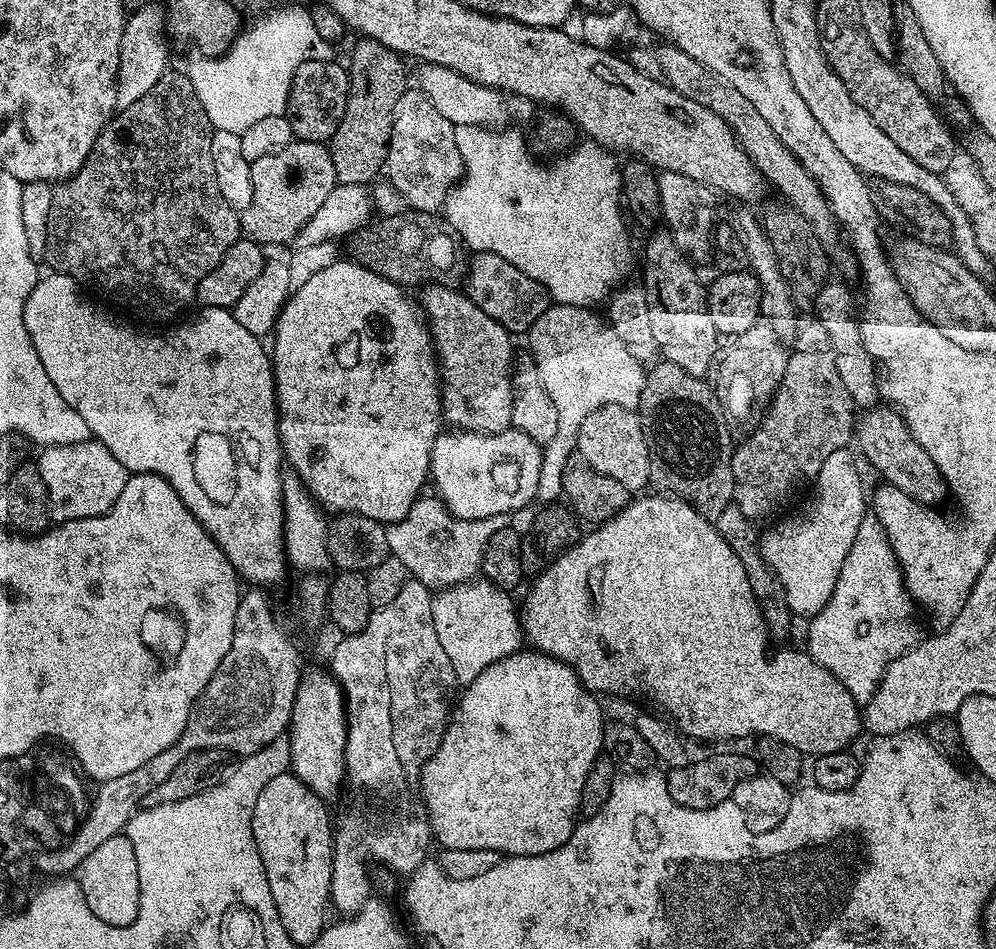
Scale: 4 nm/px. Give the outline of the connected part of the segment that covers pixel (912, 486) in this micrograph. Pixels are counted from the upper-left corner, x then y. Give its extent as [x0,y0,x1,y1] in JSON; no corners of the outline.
[854,406,947,505]

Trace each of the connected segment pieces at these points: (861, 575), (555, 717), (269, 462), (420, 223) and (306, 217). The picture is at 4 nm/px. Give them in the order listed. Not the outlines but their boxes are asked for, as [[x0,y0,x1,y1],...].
[[806,518,918,702],[420,650,606,856],[24,270,284,580],[350,210,470,286],[239,140,338,246]]

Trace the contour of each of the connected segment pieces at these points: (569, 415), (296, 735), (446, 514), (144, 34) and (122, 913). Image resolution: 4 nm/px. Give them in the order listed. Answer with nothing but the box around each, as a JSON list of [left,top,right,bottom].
[[526,303,645,506],[290,670,348,798],[386,499,510,590],[115,2,169,110],[78,835,140,925]]

